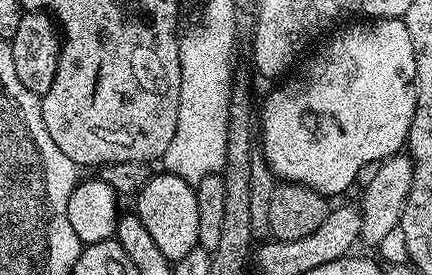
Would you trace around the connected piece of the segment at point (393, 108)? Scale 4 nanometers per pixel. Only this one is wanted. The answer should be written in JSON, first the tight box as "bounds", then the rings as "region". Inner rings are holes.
{"bounds":[259,18,415,196],"region":[[[378,18],[376,20],[357,20],[354,26],[349,26],[338,38],[333,38],[305,67],[300,67],[298,78],[290,77],[282,81],[278,90],[273,90],[265,98],[265,103],[259,106],[259,150],[264,154],[266,163],[278,179],[287,182],[297,182],[300,186],[310,186],[315,192],[332,196],[341,194],[350,185],[356,183],[356,177],[361,167],[368,162],[378,162],[393,157],[406,145],[411,128],[411,120],[415,112],[415,52],[411,48],[411,36],[407,32],[404,21],[399,18]]]}

